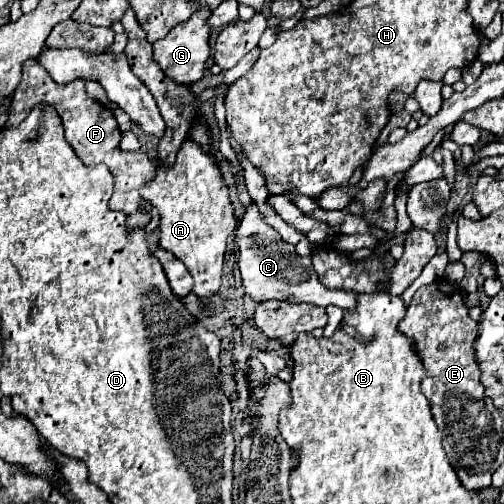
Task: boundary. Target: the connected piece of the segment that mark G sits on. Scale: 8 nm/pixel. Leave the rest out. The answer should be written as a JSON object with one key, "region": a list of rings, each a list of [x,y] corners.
{"region":[[[200,9],[190,17],[186,23],[180,23],[174,27],[166,37],[158,39],[154,43],[154,61],[162,67],[162,71],[174,79],[180,85],[190,85],[204,75],[204,63],[210,57],[210,47],[208,47],[208,35],[210,29],[206,27],[206,19],[210,15],[210,9]]]}

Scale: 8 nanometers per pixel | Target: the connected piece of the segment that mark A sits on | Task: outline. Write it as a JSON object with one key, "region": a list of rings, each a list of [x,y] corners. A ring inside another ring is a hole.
{"region":[[[188,137],[188,139],[184,139],[184,143],[180,147],[174,165],[166,165],[156,159],[156,177],[152,181],[148,181],[140,193],[148,203],[152,203],[160,211],[160,247],[170,251],[172,255],[176,255],[188,267],[190,275],[194,277],[192,291],[200,299],[208,299],[210,295],[214,295],[218,291],[220,279],[222,279],[226,241],[234,233],[234,227],[236,227],[232,203],[228,197],[228,183],[222,177],[220,165],[214,161],[214,157],[208,151],[204,151],[204,147],[200,143],[196,143],[194,139]]]}

